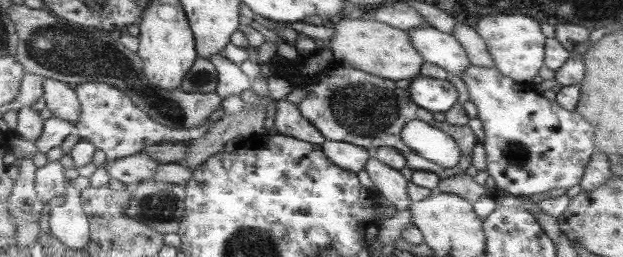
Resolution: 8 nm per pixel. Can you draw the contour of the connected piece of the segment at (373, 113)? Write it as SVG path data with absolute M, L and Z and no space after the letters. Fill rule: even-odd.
M300 59L287 61L286 64L274 66L274 68L276 74L283 76L285 81L291 81L295 87L306 90L307 95L299 103L302 114L322 131L327 140L349 142L373 151L383 146L395 148L407 158L409 168L436 173L441 179L464 174L473 165L474 149L479 143L473 129L469 125L458 126L446 121L435 121L431 112L415 104L411 100L409 90L397 87L395 81L361 71L344 63L338 67L325 68L325 74L319 72L313 76L304 76L295 70L295 67L302 64L303 59ZM414 119L426 121L433 127L446 131L458 141L462 149L462 158L457 167L445 169L438 163L425 159L403 143L402 131L405 125Z

